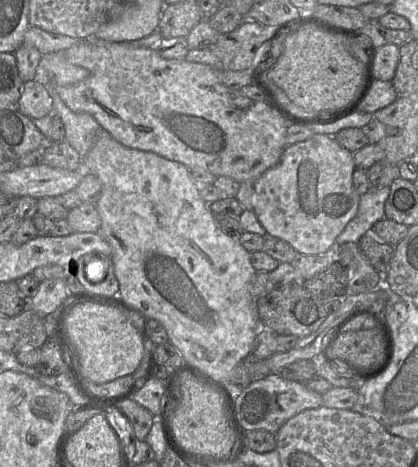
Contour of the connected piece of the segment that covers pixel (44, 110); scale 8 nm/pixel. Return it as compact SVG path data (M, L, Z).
M35 77L34 80L24 83L18 110L33 120L54 113L53 99L44 81Z

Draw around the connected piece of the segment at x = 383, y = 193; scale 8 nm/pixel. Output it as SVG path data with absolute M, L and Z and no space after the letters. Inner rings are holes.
M390 186L377 190L370 190L360 197L358 211L355 217L349 221L344 230L336 238L338 245L354 242L358 243L360 238L373 225L385 218L385 202L390 193Z

